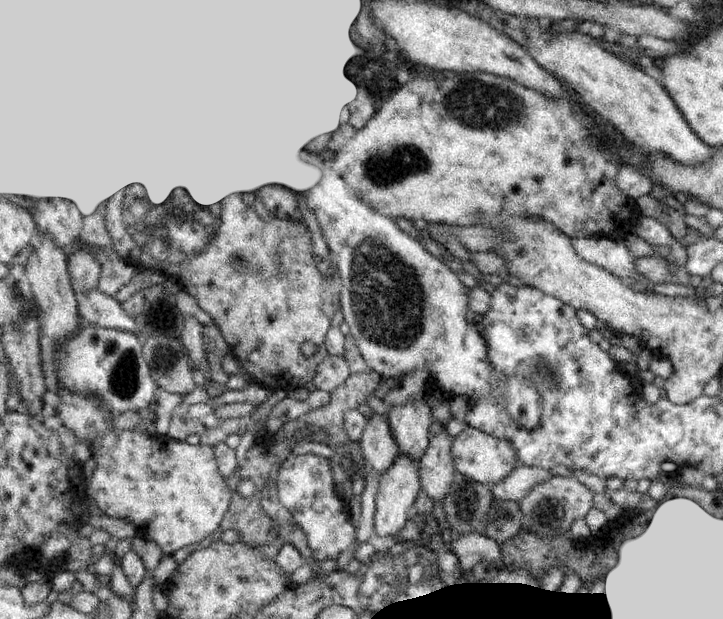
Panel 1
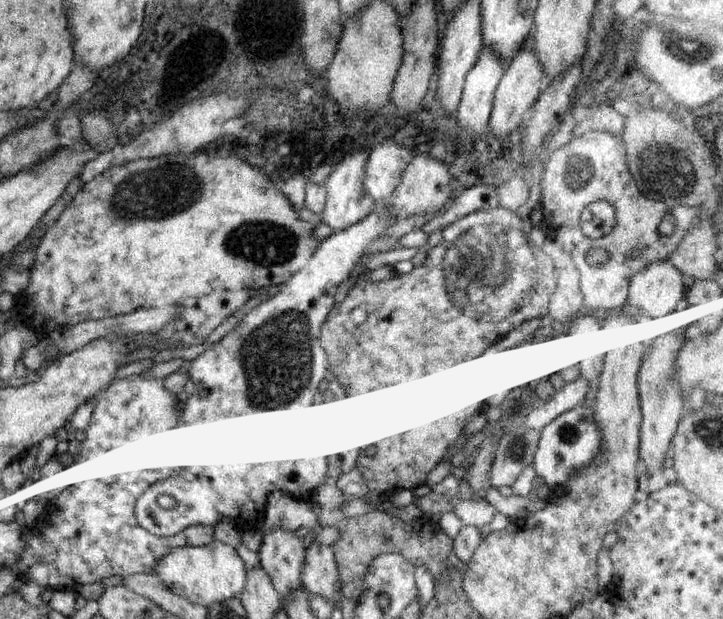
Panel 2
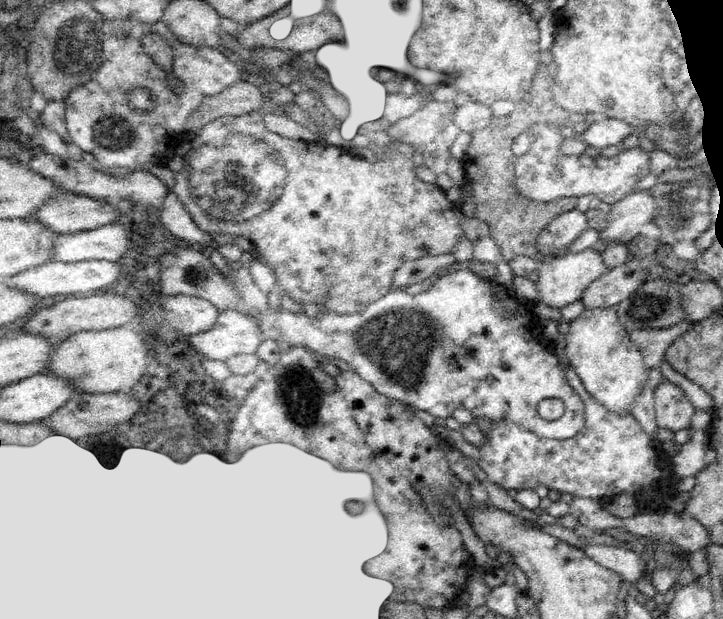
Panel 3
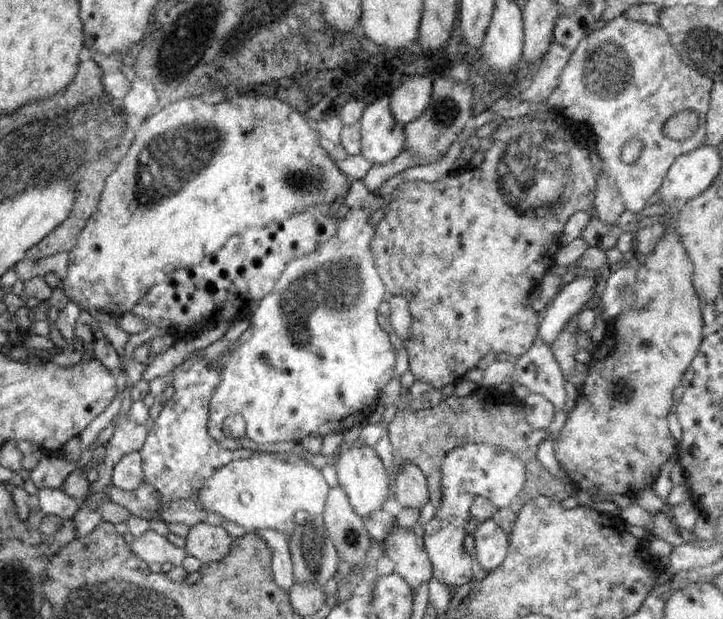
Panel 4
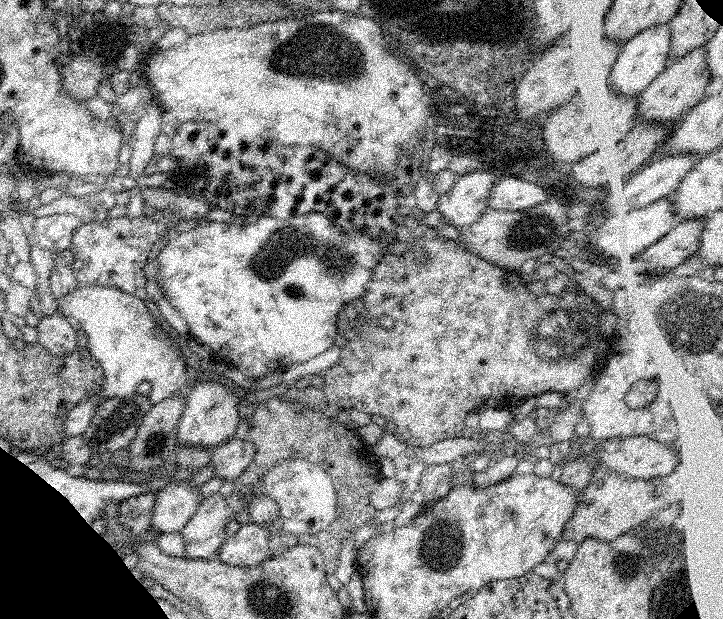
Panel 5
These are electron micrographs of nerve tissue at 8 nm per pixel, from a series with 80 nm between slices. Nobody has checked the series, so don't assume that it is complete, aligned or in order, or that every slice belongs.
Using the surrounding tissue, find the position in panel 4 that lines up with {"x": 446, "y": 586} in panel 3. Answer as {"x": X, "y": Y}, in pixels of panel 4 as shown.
{"x": 90, "y": 278}

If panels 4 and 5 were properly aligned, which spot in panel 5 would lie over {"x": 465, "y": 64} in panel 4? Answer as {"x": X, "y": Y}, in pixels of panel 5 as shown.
{"x": 599, "y": 209}

